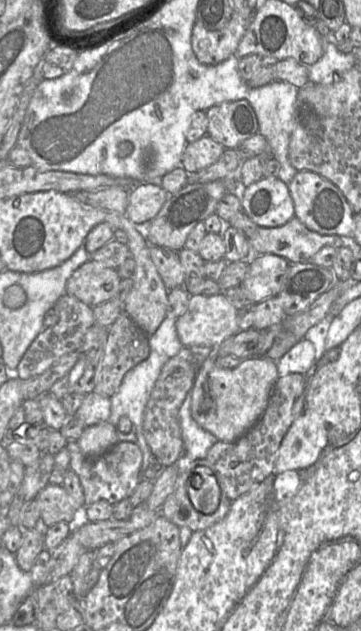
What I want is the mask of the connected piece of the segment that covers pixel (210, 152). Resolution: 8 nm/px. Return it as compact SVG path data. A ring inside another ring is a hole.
M208 135L187 143L184 148L180 166L187 173L202 170L215 163L225 148Z

